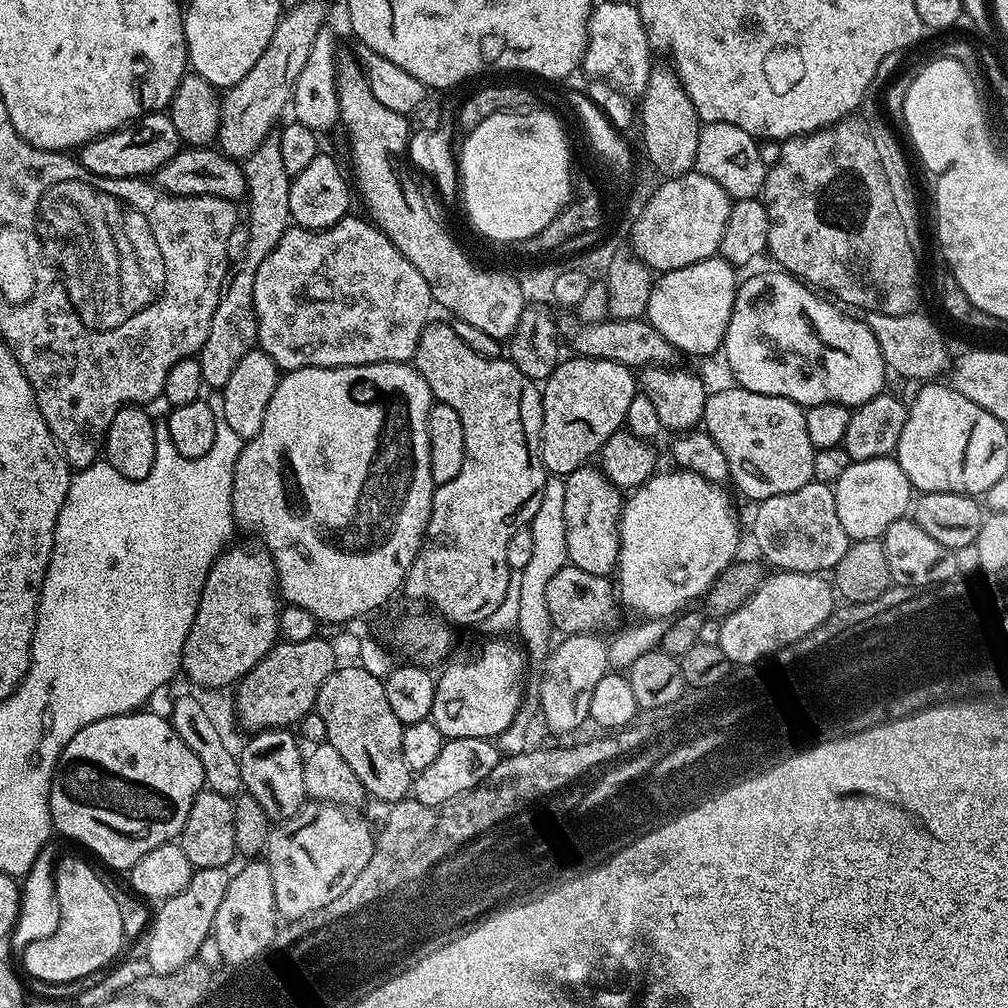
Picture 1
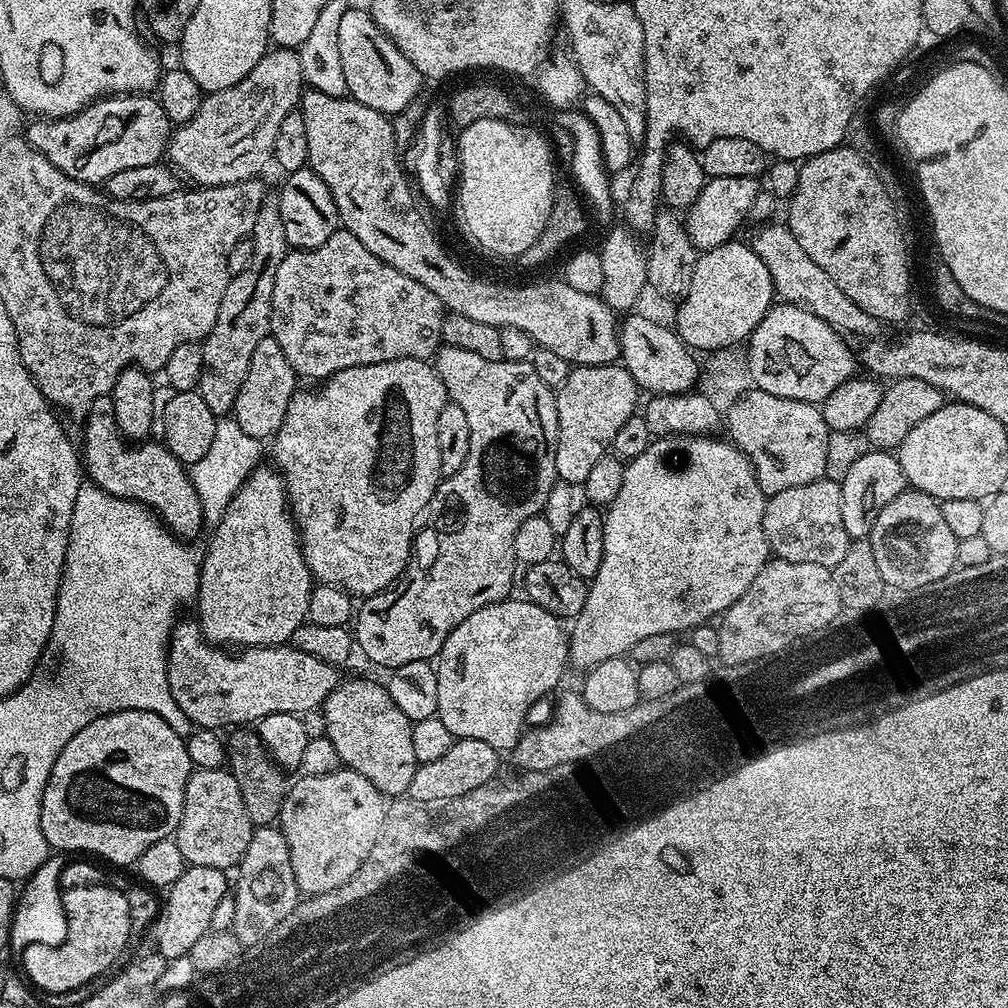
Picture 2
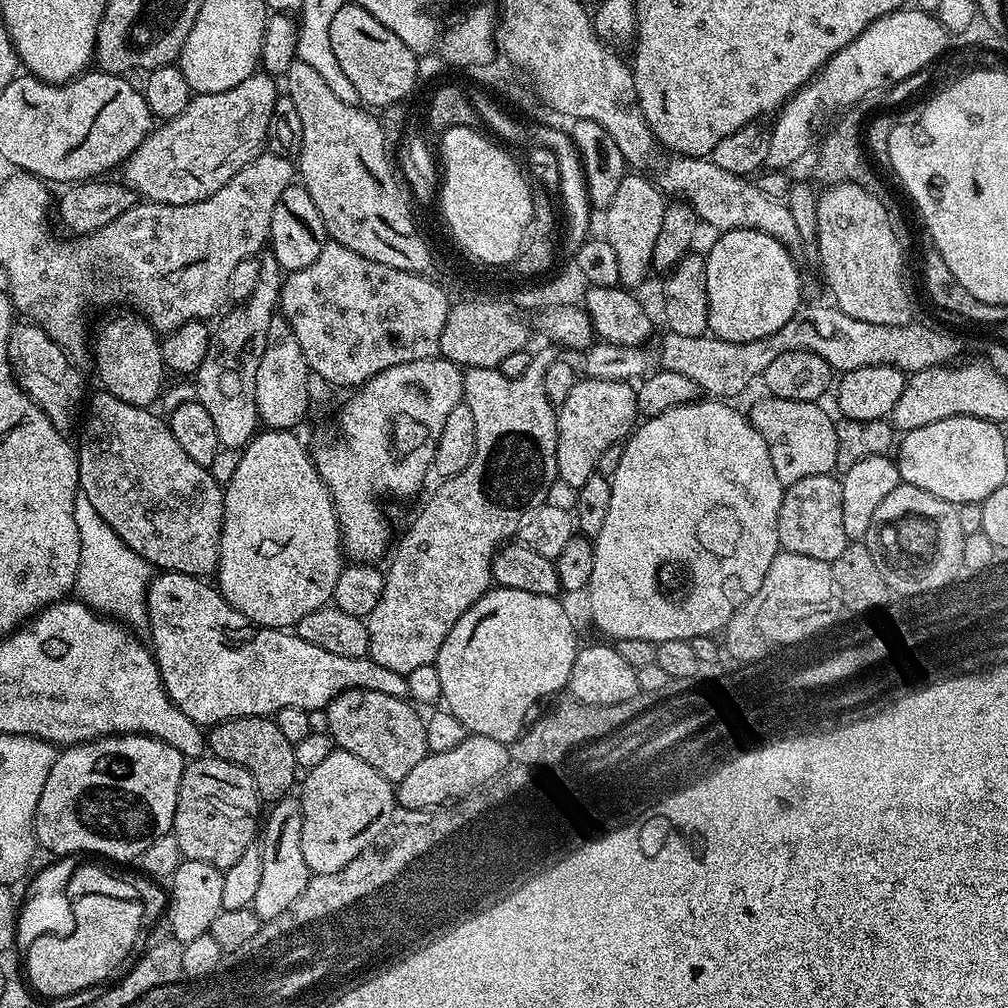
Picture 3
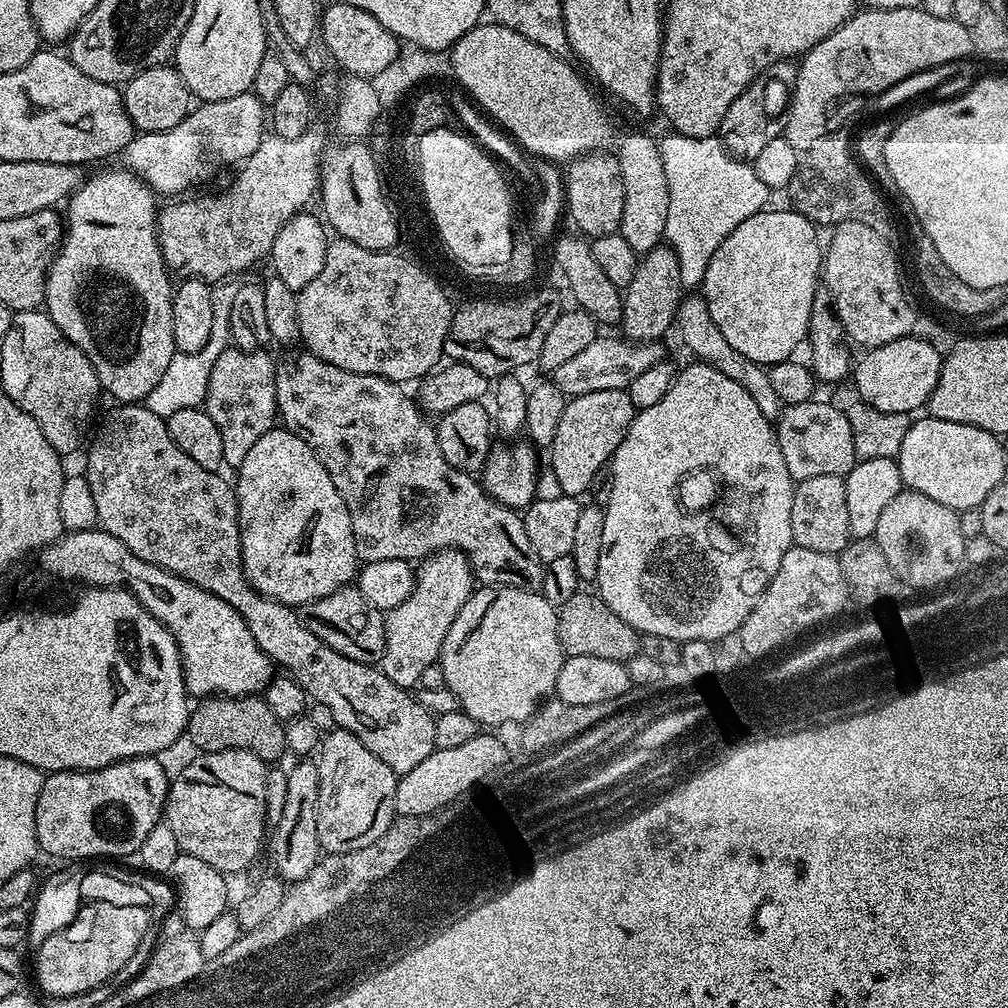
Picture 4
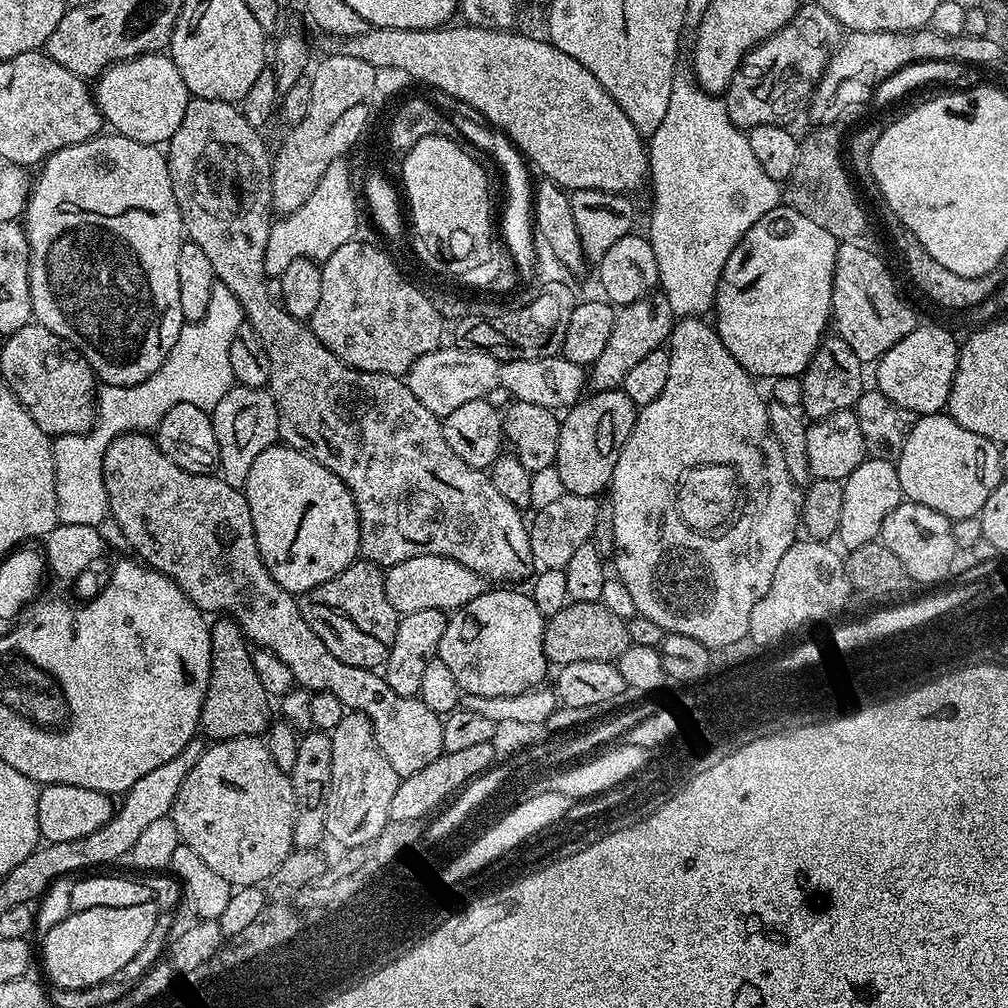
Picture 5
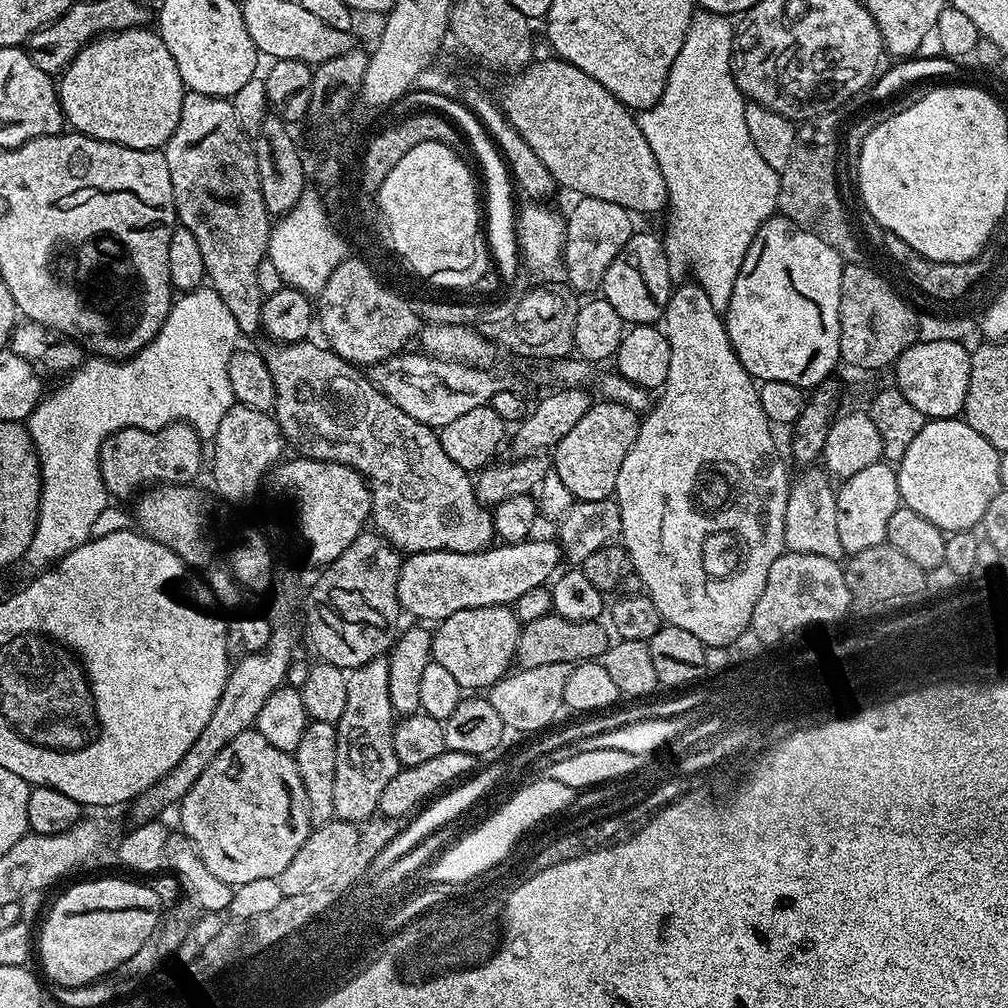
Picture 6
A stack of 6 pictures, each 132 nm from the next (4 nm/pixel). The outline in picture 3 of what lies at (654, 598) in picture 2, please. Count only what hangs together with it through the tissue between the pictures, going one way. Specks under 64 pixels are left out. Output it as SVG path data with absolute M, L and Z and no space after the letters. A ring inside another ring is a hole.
M701 398L693 400L690 404L682 406L674 406L670 410L666 410L657 416L647 417L629 435L628 439L623 441L624 449L622 450L622 462L618 462L618 470L614 470L614 474L610 477L612 481L612 489L610 490L610 510L606 513L606 523L602 525L602 530L598 530L598 534L594 538L592 549L594 550L594 570L590 570L590 582L586 589L586 597L588 596L588 612L592 615L592 620L596 623L596 628L606 635L612 636L613 641L625 640L626 638L642 638L659 642L662 640L692 640L696 636L710 636L719 633L728 627L730 618L735 614L736 609L741 604L752 597L754 590L758 590L758 586L762 586L762 578L766 578L766 570L770 570L770 562L774 562L777 552L781 551L780 539L778 538L778 510L782 510L782 498L784 497L784 489L786 485L778 482L778 474L774 474L774 462L770 458L770 450L766 446L766 438L762 438L762 434L758 434L758 430L752 425L751 419L747 415L744 416L736 408L731 408L731 403L725 402L720 398Z

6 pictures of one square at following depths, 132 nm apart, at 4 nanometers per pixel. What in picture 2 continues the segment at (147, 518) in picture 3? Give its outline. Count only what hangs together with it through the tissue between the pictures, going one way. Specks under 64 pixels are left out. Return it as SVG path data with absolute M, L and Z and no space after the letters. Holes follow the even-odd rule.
M111 411L87 413L82 444L82 468L87 479L102 490L123 500L138 500L145 508L159 515L169 532L192 538L200 527L205 527L204 507L200 492L194 490L189 469L163 443L129 442L116 428Z

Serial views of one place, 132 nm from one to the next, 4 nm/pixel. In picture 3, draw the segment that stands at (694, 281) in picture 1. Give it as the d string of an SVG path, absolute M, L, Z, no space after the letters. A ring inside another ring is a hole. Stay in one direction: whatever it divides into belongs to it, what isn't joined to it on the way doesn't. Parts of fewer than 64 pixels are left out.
M739 228L719 233L712 249L706 252L706 298L708 299L708 332L726 342L754 342L782 330L802 307L800 272L792 261L789 245L770 238L762 230Z

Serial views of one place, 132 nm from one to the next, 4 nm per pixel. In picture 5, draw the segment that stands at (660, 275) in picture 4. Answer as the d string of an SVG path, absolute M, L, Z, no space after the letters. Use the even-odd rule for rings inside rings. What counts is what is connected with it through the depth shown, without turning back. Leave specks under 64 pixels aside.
M656 292L647 298L625 304L616 312L614 326L607 339L606 348L590 366L590 375L586 384L592 392L610 392L619 389L624 383L626 374L646 354L663 347L671 337L674 317L662 292Z

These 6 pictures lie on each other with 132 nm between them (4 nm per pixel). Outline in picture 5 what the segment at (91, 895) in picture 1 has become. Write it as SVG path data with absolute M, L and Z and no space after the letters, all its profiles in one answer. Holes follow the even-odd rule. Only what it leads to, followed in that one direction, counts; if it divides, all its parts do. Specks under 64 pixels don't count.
M152 900L136 906L95 906L81 912L71 911L64 921L58 922L48 933L42 936L44 942L44 968L51 982L58 988L88 988L102 983L122 970L126 962L149 940L158 919L158 911Z

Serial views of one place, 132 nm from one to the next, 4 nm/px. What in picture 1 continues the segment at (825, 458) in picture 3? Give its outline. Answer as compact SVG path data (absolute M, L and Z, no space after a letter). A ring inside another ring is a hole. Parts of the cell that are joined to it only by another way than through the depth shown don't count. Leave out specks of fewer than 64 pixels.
M735 386L709 395L702 428L710 438L714 438L714 442L718 442L718 450L722 450L726 457L731 483L736 483L737 490L742 495L749 496L752 502L759 502L766 498L774 498L774 494L790 494L790 490L798 490L813 483L814 454L817 449L810 442L804 414L805 409L790 398L754 394L754 390Z

